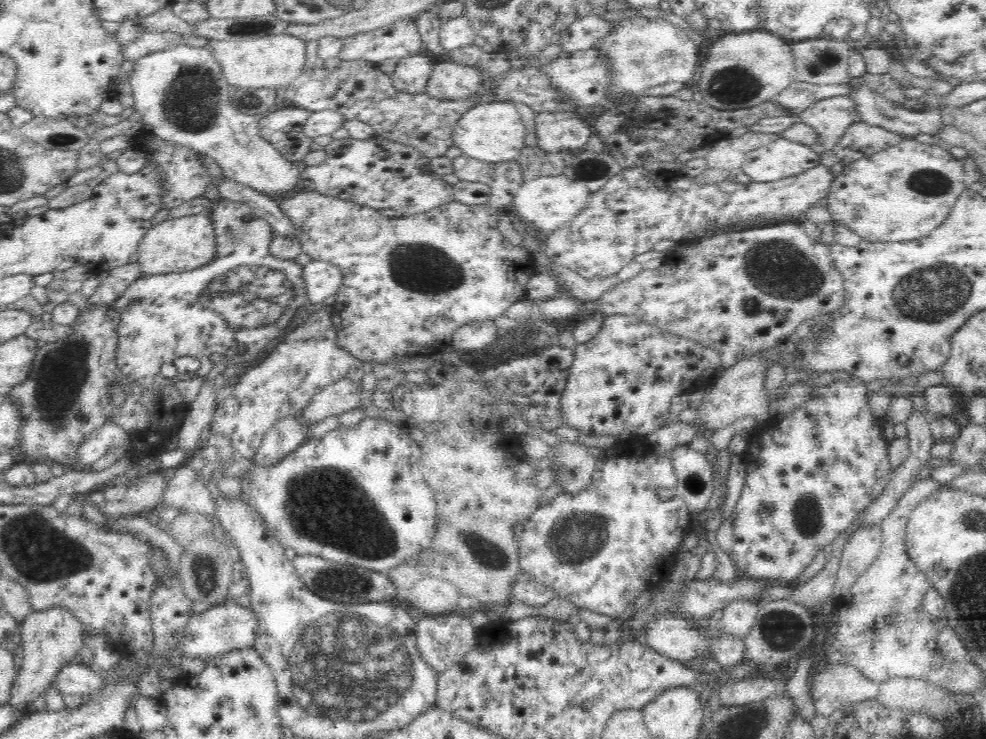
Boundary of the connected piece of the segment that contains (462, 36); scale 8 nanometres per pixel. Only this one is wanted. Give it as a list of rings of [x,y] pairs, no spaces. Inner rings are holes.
[[[464,15],[443,22],[439,30],[439,40],[445,51],[479,42],[476,30]]]

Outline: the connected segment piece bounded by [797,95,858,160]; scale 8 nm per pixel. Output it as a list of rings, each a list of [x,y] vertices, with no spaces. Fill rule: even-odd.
[[[848,95],[833,96],[814,102],[797,117],[798,122],[812,127],[820,136],[819,143],[810,147],[826,160],[829,160],[834,146],[848,126],[858,121],[855,102]]]

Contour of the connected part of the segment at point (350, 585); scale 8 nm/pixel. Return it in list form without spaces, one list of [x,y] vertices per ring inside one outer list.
[[[293,554],[291,561],[302,582],[316,596],[334,600],[334,602],[358,604],[370,600],[390,600],[398,594],[394,583],[390,583],[386,573],[370,571],[354,564],[337,563],[312,554]]]

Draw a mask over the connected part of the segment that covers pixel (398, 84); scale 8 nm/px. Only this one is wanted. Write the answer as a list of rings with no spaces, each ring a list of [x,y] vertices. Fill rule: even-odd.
[[[424,53],[411,54],[389,66],[393,87],[400,92],[426,93],[435,57]]]

